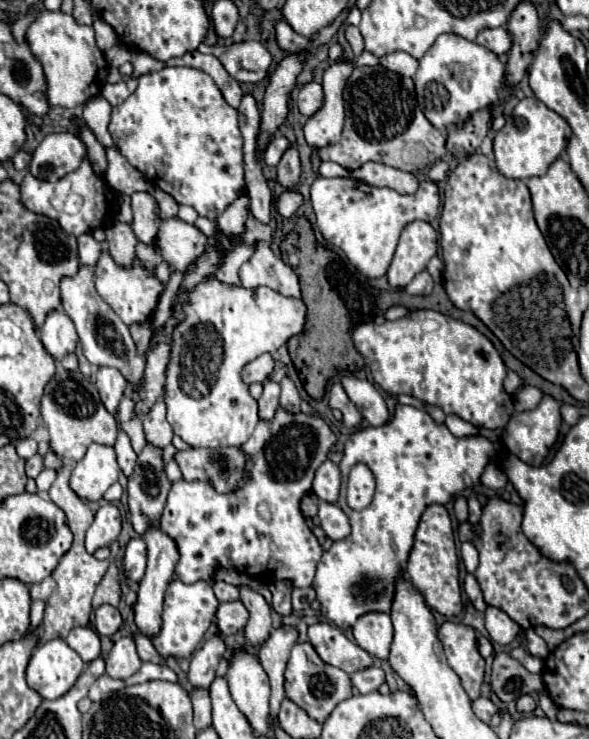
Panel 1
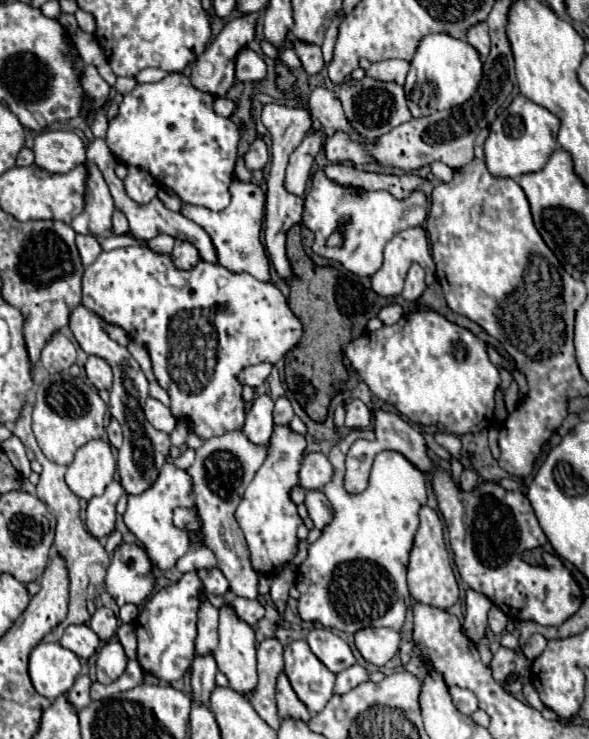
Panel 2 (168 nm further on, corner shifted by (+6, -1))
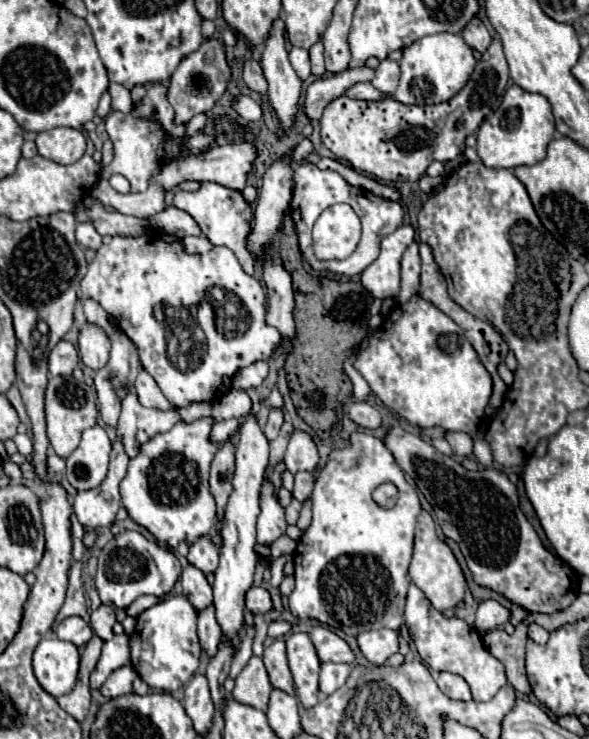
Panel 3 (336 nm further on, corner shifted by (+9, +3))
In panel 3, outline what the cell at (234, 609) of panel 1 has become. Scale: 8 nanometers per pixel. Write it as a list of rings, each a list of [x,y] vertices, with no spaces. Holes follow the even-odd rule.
[[[252,586],[248,592],[246,592],[246,608],[252,612],[252,614],[264,614],[264,612],[270,612],[272,610],[272,598],[270,598],[270,592],[262,586]]]

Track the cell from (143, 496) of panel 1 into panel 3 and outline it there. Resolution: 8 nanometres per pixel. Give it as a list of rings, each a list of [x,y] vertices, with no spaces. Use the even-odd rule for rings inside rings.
[[[126,394],[126,398],[122,400],[122,414],[116,432],[122,438],[128,456],[136,456],[146,440],[150,440],[156,434],[168,432],[176,422],[180,422],[180,414],[176,408],[144,408],[138,402],[136,394]]]

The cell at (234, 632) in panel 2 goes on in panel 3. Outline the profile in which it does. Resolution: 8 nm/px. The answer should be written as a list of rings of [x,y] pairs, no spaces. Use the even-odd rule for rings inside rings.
[[[248,416],[240,426],[240,440],[236,446],[236,470],[232,478],[232,496],[228,498],[222,530],[220,530],[220,564],[214,572],[214,606],[216,620],[222,626],[224,634],[232,638],[232,644],[238,646],[238,630],[244,624],[244,594],[252,586],[254,568],[258,562],[256,556],[256,518],[260,514],[260,488],[268,464],[268,440],[254,416]]]

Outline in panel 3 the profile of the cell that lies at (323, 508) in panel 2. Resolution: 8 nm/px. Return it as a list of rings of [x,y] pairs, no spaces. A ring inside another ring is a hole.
[[[296,472],[294,474],[294,490],[292,490],[292,496],[298,502],[304,502],[306,498],[310,498],[312,488],[314,488],[314,480],[312,480],[312,474],[310,472]]]

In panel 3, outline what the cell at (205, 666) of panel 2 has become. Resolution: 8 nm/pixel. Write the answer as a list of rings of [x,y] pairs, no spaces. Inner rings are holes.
[[[210,604],[208,608],[198,612],[198,638],[200,638],[202,650],[208,652],[208,656],[216,654],[220,632],[222,628],[218,626],[216,616],[214,616],[214,604]]]

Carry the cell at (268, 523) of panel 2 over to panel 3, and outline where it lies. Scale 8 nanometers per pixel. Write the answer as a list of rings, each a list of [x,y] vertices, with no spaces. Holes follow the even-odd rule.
[[[270,482],[262,484],[260,508],[262,512],[258,516],[258,544],[272,544],[276,538],[284,534],[286,520],[284,520],[284,508],[278,504]]]

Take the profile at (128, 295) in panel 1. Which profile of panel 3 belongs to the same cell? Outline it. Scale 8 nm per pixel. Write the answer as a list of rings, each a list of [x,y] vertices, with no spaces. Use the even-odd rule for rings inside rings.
[[[160,230],[144,232],[144,236],[114,236],[88,264],[80,290],[82,300],[98,300],[118,328],[128,334],[140,352],[144,370],[154,376],[176,408],[182,408],[182,400],[218,400],[230,390],[232,376],[240,366],[268,360],[280,344],[280,332],[264,322],[266,292],[262,284],[248,276],[234,252],[224,246],[214,246],[206,254],[188,254],[176,236]]]

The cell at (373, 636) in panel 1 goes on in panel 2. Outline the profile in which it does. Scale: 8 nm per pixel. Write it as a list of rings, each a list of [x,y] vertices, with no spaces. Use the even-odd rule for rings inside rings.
[[[363,628],[355,632],[357,650],[375,666],[385,666],[397,654],[399,644],[401,636],[391,628]]]

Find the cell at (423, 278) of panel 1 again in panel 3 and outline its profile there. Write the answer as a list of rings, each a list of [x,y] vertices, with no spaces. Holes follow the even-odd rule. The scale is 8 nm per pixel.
[[[412,242],[402,256],[402,290],[398,302],[408,302],[414,294],[418,294],[420,286],[420,256],[418,242]]]

